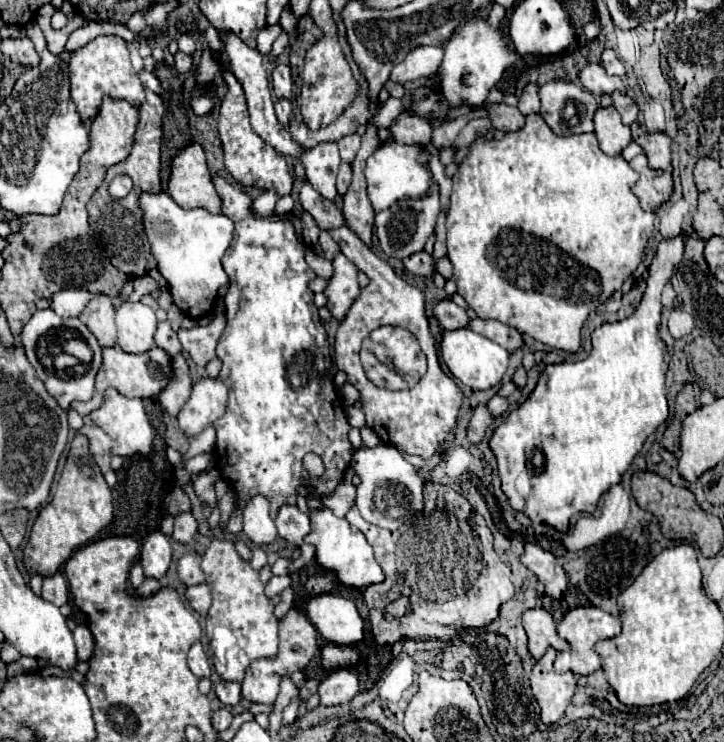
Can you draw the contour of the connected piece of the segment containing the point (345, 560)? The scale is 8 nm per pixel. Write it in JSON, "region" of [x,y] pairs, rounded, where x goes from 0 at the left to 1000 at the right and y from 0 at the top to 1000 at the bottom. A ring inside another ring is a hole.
{"region":[[[454,685],[430,690],[430,720],[424,720],[421,730],[435,736],[438,760],[452,771],[460,771],[477,790],[504,795],[507,790],[523,787],[532,779],[526,763],[515,752],[515,739],[510,736],[504,722],[499,717],[488,717],[482,704],[477,698],[465,698]]]}

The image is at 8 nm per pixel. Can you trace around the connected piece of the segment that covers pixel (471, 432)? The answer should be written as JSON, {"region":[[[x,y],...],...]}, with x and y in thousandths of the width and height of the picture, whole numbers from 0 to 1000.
{"region":[[[664,544],[656,550],[653,555],[653,563],[648,569],[648,577],[645,577],[645,590],[651,598],[662,598],[673,582],[673,577],[681,571],[681,561],[675,558],[673,547]]]}

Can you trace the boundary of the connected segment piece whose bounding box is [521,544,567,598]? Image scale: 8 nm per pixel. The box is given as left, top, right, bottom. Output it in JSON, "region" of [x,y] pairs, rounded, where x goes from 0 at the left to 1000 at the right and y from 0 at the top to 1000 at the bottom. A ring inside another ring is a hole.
{"region":[[[725,733],[725,747],[720,760],[728,763],[744,784],[753,790],[753,801],[761,806],[775,806],[783,795],[783,776],[761,744],[753,744],[744,733]]]}

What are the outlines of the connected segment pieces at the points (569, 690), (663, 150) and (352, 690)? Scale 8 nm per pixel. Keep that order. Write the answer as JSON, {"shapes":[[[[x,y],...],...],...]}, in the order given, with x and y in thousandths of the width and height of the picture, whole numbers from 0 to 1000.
{"shapes":[[[[764,873],[756,876],[733,906],[733,930],[747,954],[747,973],[753,976],[767,976],[778,965],[797,925],[791,906],[769,908],[764,903],[767,881]]],[[[888,181],[877,191],[888,199],[899,226],[905,229],[927,226],[927,186],[921,181]]],[[[471,900],[457,906],[441,925],[441,949],[443,951],[465,951],[482,949],[488,938],[496,933],[496,914],[488,900]]]]}

